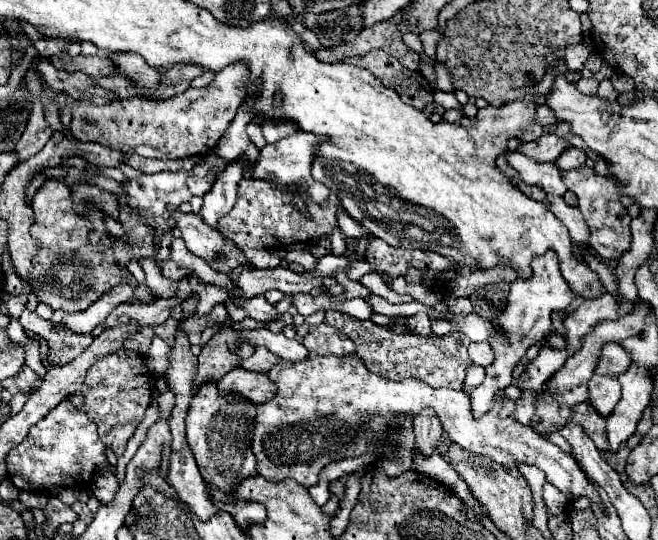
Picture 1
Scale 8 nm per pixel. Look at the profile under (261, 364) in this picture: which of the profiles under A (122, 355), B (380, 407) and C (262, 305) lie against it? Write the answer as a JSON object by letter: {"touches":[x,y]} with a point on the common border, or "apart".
{"A":"apart","B":{"touches":[274,365]},"C":"apart"}

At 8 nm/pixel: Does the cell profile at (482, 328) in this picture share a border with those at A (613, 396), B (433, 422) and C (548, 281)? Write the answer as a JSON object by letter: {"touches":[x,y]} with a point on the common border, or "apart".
{"A":"apart","B":"apart","C":{"touches":[493,328]}}

